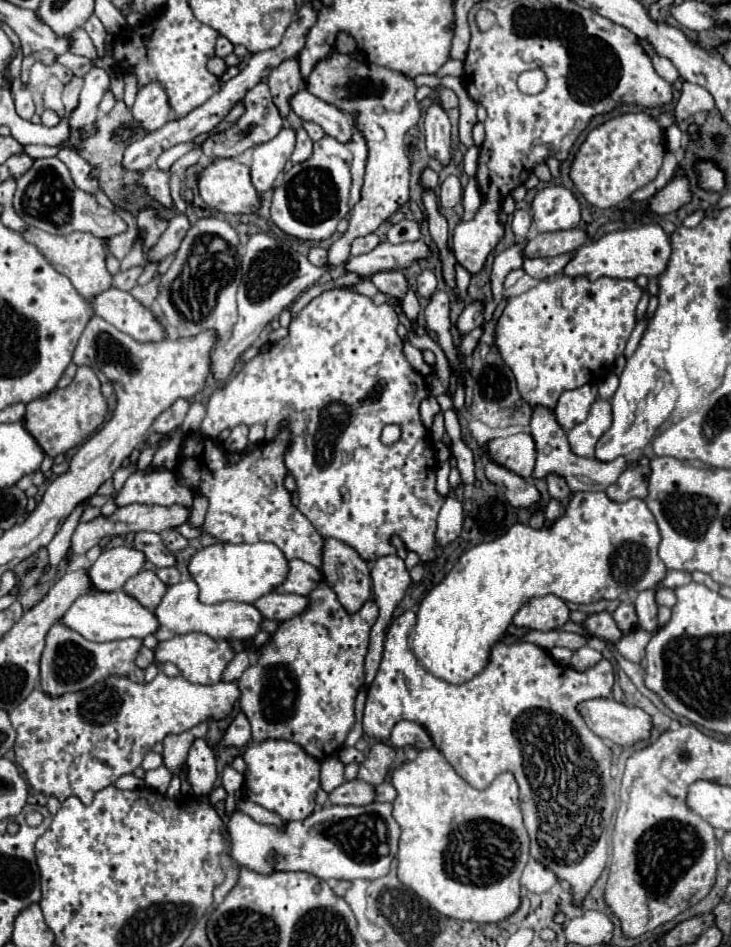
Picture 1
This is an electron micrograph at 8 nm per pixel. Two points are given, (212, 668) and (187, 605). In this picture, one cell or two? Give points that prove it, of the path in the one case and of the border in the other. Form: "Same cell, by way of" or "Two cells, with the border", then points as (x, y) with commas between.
Two cells, with the border (158, 642), (167, 641), (167, 639), (170, 639), (171, 637), (192, 632), (205, 634), (206, 636), (212, 637), (215, 641), (228, 641)

